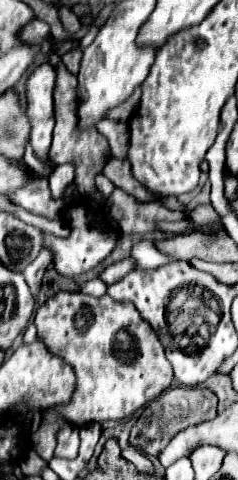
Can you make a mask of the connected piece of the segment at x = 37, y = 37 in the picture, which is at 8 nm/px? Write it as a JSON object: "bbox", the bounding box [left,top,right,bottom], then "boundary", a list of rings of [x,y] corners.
{"bbox":[17,18,49,44],"boundary":[[[33,18],[25,26],[21,26],[21,30],[17,32],[17,38],[23,40],[23,42],[43,44],[43,40],[47,38],[47,34],[49,34],[49,24],[43,22],[43,20],[39,20],[39,18]]]}

